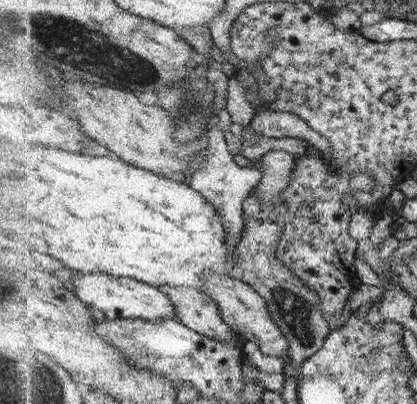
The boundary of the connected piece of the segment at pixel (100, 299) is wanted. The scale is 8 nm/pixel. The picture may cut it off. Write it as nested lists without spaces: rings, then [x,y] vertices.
[[[82,271],[73,276],[72,281],[74,281],[74,290],[79,299],[103,311],[110,320],[118,318],[162,320],[178,317],[174,300],[160,287],[149,283],[131,277],[116,277],[111,273],[85,273]]]

